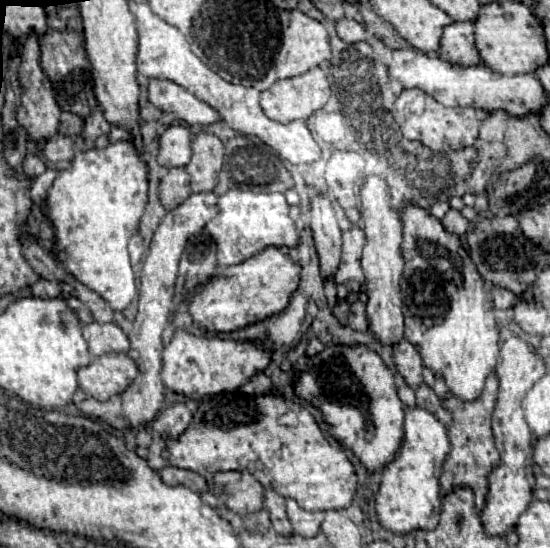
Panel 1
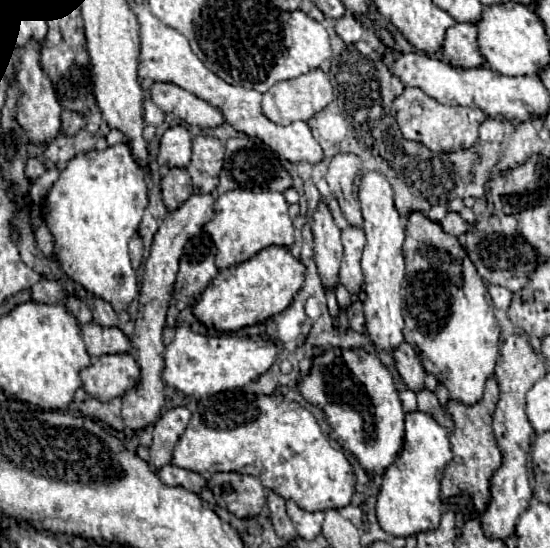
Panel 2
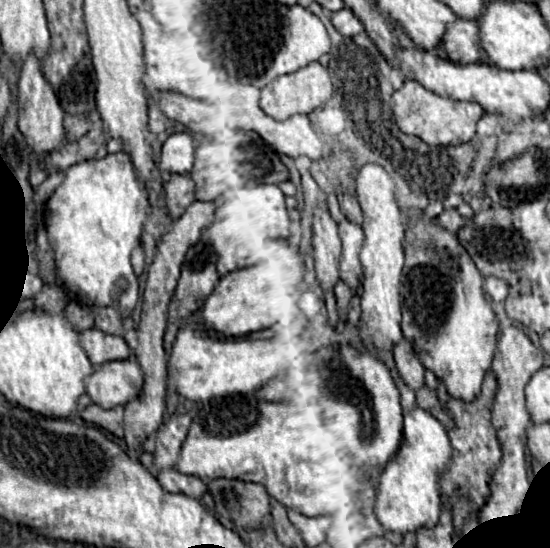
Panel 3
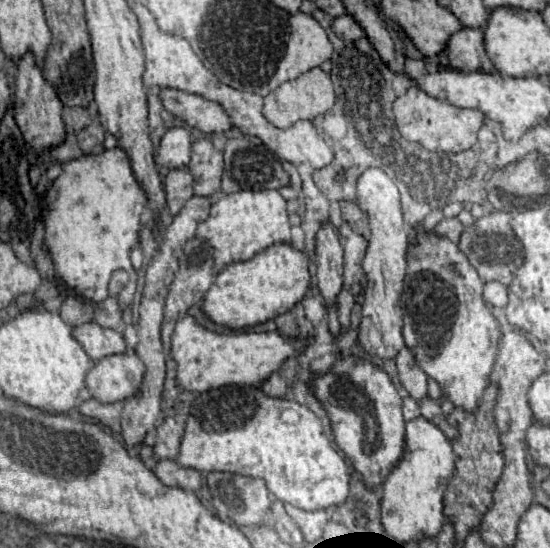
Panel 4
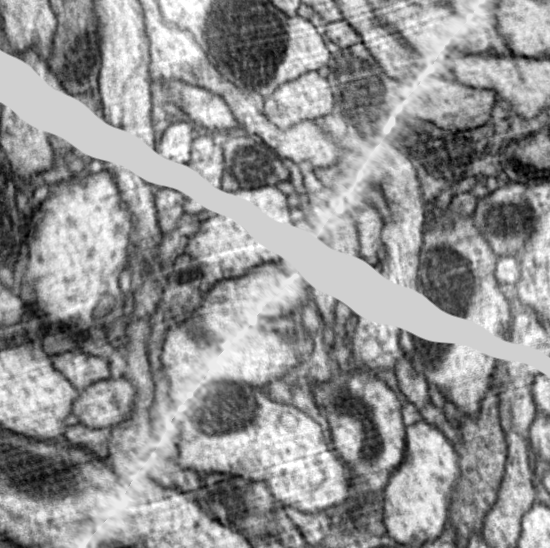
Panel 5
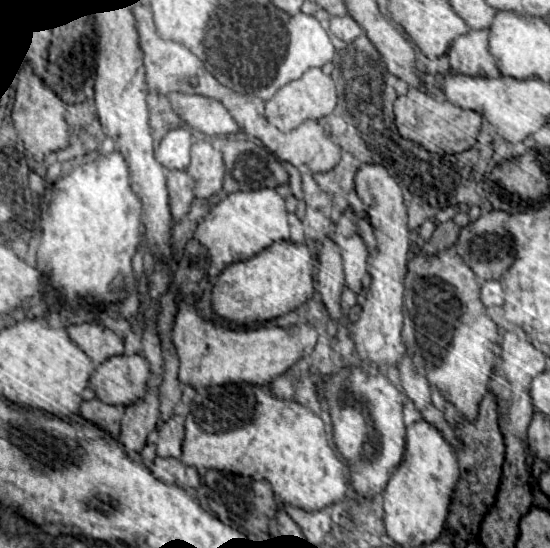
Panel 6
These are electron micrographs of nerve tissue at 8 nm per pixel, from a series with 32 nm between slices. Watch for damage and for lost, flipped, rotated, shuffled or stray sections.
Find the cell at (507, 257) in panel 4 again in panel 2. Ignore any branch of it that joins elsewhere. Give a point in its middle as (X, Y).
(503, 258)

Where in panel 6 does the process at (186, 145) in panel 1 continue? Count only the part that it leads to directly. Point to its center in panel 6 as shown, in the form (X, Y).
(174, 153)

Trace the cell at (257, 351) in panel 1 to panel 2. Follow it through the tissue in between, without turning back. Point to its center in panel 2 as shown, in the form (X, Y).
(197, 365)

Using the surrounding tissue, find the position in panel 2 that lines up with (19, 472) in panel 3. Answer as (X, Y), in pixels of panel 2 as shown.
(17, 466)

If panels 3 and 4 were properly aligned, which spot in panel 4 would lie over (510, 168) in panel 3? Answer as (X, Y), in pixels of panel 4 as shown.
(512, 174)

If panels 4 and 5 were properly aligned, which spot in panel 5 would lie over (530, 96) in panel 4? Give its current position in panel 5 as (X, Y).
(542, 75)

